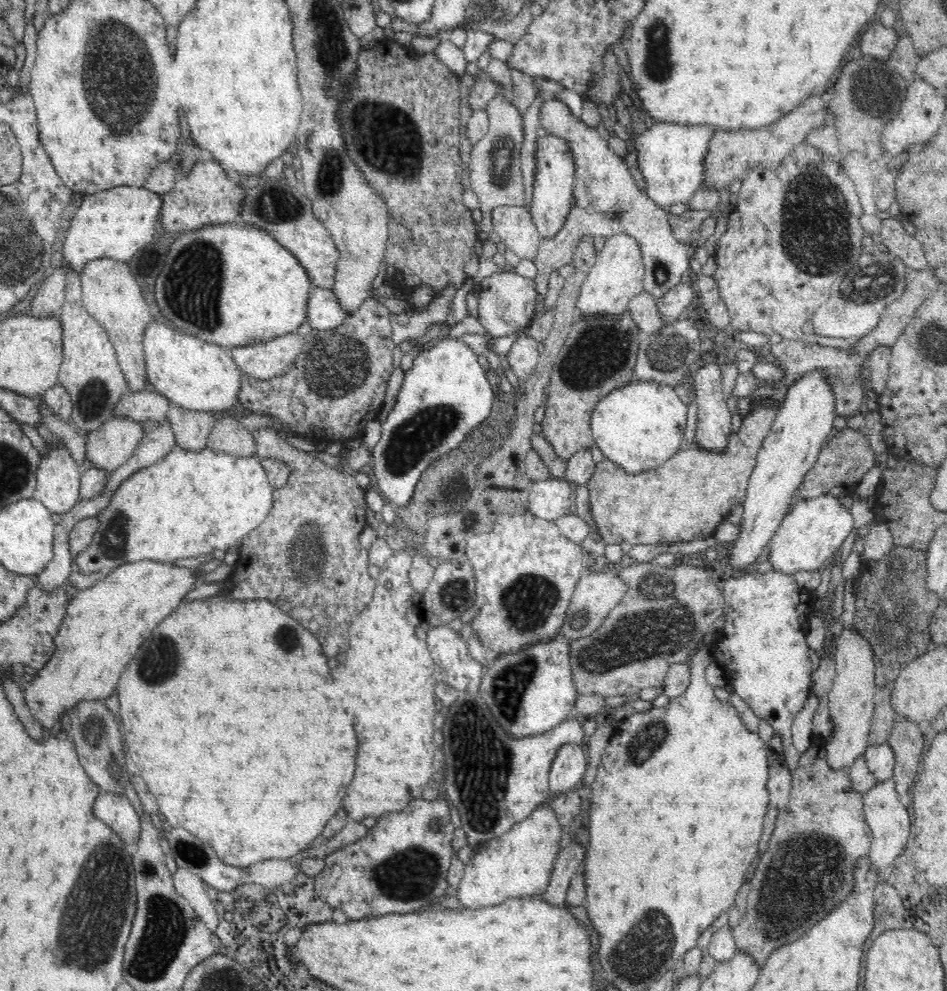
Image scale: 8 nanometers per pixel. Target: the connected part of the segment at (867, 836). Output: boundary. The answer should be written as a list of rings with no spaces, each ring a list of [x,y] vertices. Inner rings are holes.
[[[812,745],[803,755],[801,755],[800,760],[798,760],[798,765],[794,774],[791,774],[792,788],[790,800],[785,808],[778,813],[776,824],[768,843],[768,848],[762,853],[758,867],[754,872],[754,877],[751,880],[746,912],[737,925],[731,929],[738,951],[742,951],[742,953],[746,953],[748,957],[752,957],[752,959],[755,960],[755,964],[757,964],[760,969],[764,967],[765,960],[768,960],[773,951],[776,951],[778,948],[781,948],[786,944],[799,940],[804,932],[810,930],[810,928],[817,922],[820,922],[820,920],[822,920],[833,908],[836,908],[837,904],[840,904],[840,902],[847,897],[853,888],[853,874],[856,868],[856,862],[858,862],[862,856],[867,855],[870,850],[872,833],[865,821],[863,797],[862,794],[858,794],[851,789],[849,767],[838,769],[830,768],[827,765],[827,762],[825,750]]]

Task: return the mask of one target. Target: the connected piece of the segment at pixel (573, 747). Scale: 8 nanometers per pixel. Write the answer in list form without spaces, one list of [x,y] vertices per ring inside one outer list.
[[[568,743],[559,746],[557,753],[548,775],[549,790],[555,795],[580,789],[588,764],[584,749],[579,744]]]

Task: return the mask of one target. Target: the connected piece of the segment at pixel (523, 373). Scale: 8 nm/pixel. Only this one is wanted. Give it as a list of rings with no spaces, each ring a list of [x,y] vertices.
[[[522,336],[515,340],[504,360],[523,383],[534,372],[539,357],[536,340]]]

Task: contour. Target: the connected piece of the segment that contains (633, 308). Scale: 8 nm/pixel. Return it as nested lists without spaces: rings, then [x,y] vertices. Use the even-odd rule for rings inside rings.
[[[644,290],[629,302],[630,318],[644,332],[654,335],[671,322],[665,322],[657,309],[655,298]]]

